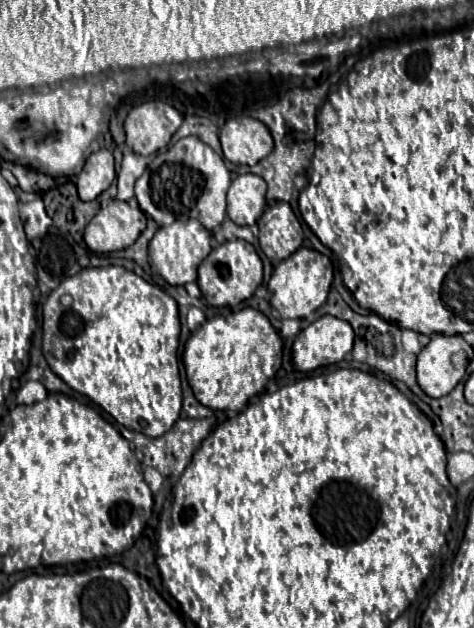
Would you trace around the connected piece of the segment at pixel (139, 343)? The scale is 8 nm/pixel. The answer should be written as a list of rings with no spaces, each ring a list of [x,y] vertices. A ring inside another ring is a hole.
[[[117,265],[87,267],[79,271],[79,275],[65,279],[53,289],[43,305],[43,355],[51,371],[71,389],[101,405],[117,423],[147,437],[161,437],[167,433],[181,413],[183,395],[177,363],[179,333],[177,301],[133,271]],[[63,295],[73,297],[69,309],[59,303]]]

